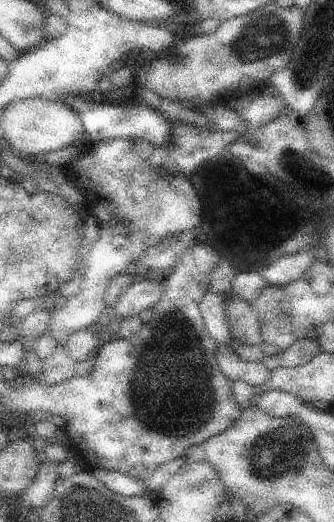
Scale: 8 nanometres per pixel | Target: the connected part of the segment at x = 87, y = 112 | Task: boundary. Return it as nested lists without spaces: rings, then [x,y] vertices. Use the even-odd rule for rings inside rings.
[[[66,97],[66,103],[80,117],[82,129],[90,141],[106,141],[106,139],[142,139],[148,141],[154,149],[162,147],[170,137],[170,123],[154,109],[144,105],[112,105],[112,103],[94,103],[82,97]]]

